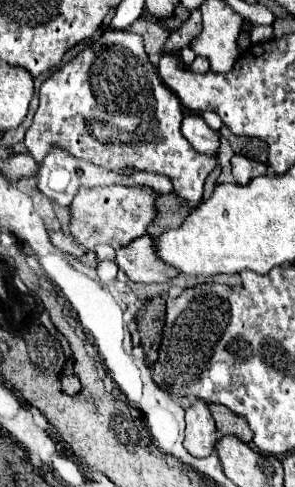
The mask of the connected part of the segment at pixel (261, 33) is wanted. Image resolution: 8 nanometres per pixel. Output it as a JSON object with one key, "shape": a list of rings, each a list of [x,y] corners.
{"shape":[[[257,25],[254,26],[250,32],[250,39],[252,44],[267,42],[274,38],[273,27],[271,25]]]}

